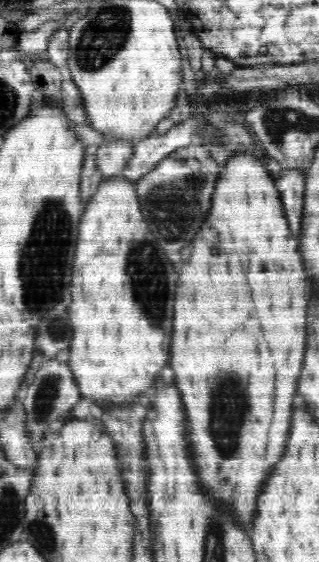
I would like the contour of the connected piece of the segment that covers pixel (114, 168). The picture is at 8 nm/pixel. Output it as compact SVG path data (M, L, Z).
M126 140L107 141L97 148L96 166L100 170L103 178L120 176L122 171L130 161L134 149L134 143Z

